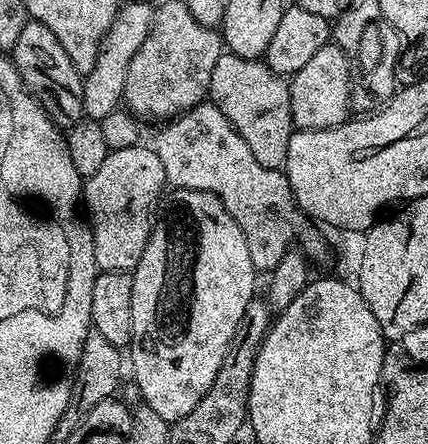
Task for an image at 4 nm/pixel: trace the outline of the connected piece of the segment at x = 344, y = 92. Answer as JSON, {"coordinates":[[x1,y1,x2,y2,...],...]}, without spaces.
{"coordinates":[[334,41,326,43,296,75,290,76,292,124,301,131,320,131,348,122,353,111,351,76,351,60,347,54]]}

